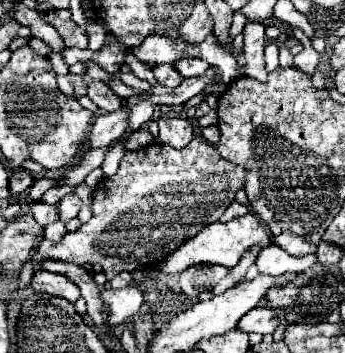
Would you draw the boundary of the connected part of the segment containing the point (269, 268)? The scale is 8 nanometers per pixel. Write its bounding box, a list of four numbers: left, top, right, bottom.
[256,244,316,276]

